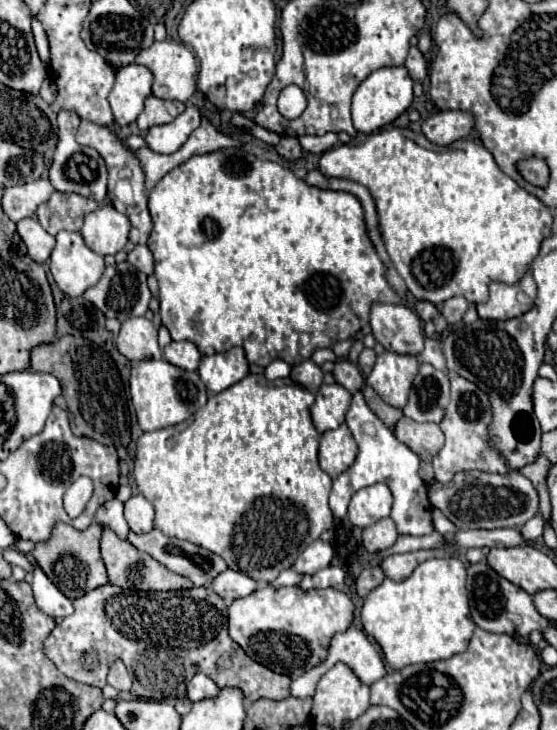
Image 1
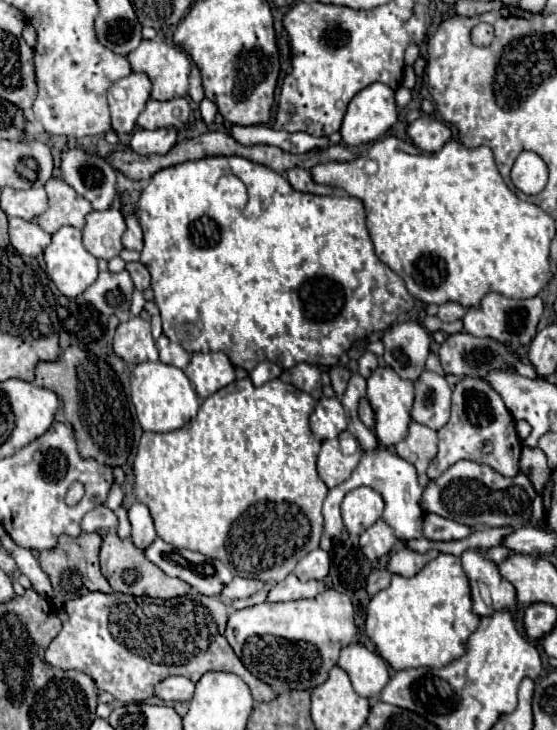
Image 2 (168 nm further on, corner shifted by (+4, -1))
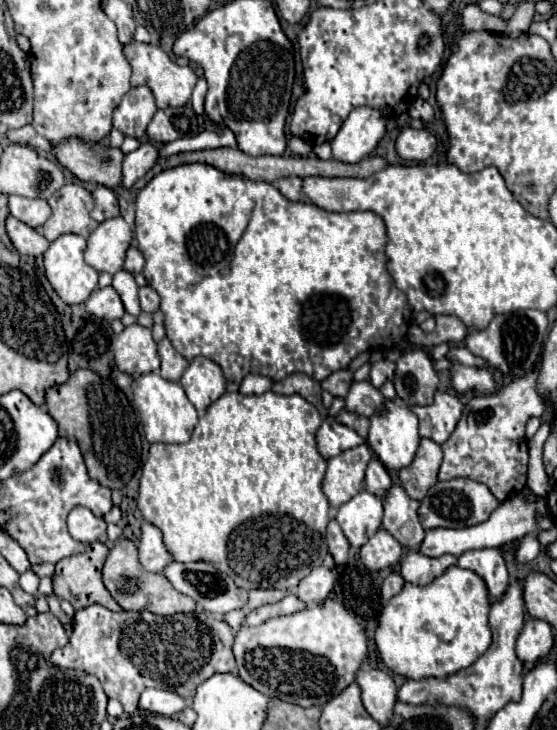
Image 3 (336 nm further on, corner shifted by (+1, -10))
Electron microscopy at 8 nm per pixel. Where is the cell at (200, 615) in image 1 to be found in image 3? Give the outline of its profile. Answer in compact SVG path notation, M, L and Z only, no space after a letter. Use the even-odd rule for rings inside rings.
M88 606L74 614L74 632L70 642L52 654L52 662L62 668L76 668L88 674L94 674L106 692L108 698L116 698L128 714L138 708L140 692L148 686L170 690L182 696L184 700L194 698L196 688L216 672L238 674L234 654L232 654L234 636L230 626L224 620L216 620L208 614L174 614L174 616L156 616L150 612L110 612L104 606Z

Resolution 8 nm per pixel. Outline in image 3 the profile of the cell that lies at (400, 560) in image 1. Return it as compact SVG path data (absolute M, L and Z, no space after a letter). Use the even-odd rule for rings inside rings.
M412 552L402 560L402 578L410 584L430 584L434 578L442 576L448 566L454 566L456 558L446 554L440 558L428 558L420 552Z

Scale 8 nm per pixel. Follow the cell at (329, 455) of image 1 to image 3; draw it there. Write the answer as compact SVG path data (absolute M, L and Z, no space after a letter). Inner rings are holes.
M368 446L360 448L360 460L356 460L356 454L356 450L346 450L340 456L328 460L322 488L330 506L334 508L340 508L364 488L364 472L372 454Z

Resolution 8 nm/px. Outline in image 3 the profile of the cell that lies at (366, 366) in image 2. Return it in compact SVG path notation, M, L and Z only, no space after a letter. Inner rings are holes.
M378 360L378 362L372 364L370 382L372 382L376 388L382 388L384 382L392 380L394 370L396 370L396 364L394 364L394 362L390 362L390 360Z

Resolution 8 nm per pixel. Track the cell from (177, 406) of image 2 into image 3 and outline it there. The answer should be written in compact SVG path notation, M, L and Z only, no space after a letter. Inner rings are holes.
M150 372L134 380L134 402L140 412L144 434L148 442L188 442L194 426L198 424L198 414L190 400L186 398L184 388L178 382L164 380L160 374Z

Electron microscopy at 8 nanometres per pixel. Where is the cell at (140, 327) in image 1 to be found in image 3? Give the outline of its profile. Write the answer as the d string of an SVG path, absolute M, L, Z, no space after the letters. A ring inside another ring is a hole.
M140 324L126 326L116 336L114 360L118 370L134 378L156 372L160 368L160 356L156 352L156 342L152 340L152 330Z

